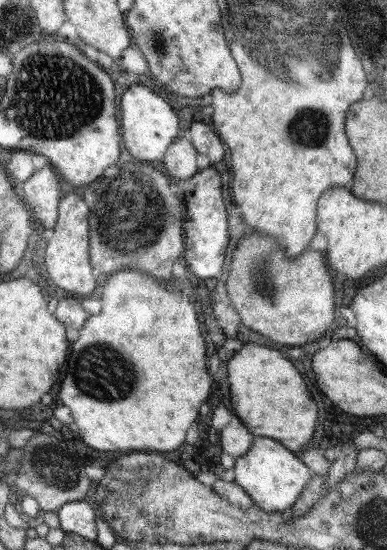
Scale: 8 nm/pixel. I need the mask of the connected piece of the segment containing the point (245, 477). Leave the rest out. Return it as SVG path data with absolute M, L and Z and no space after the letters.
M255 437L253 445L243 457L237 457L233 466L234 482L249 494L254 503L266 511L285 511L293 508L311 481L310 468L301 463L290 449L275 439Z

